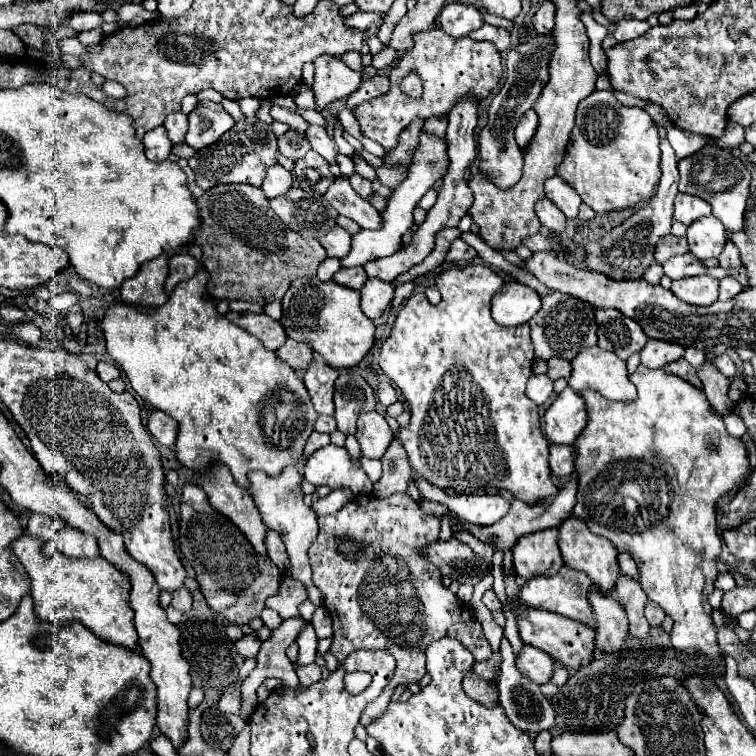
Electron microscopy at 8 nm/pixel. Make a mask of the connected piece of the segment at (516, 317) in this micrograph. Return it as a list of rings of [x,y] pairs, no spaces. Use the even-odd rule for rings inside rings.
[[[507,280],[503,288],[493,296],[491,314],[501,326],[527,324],[541,308],[539,294],[515,280]]]

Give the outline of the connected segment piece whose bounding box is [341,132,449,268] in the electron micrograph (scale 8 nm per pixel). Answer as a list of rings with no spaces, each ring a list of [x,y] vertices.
[[[421,132],[421,144],[415,150],[413,162],[409,166],[409,176],[407,176],[405,182],[401,182],[393,190],[393,196],[389,198],[387,208],[381,212],[381,216],[383,216],[383,228],[379,228],[379,230],[361,230],[359,234],[355,234],[353,236],[351,252],[345,258],[341,258],[341,266],[345,266],[345,268],[347,266],[363,266],[369,260],[377,260],[377,258],[389,256],[389,254],[393,254],[393,252],[397,252],[401,248],[401,236],[413,226],[413,210],[415,210],[417,202],[433,186],[433,182],[439,180],[441,174],[445,174],[445,170],[449,166],[447,146],[445,144],[447,144],[445,140]]]

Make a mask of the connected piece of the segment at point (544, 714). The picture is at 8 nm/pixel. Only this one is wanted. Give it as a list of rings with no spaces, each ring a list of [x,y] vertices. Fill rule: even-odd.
[[[505,636],[501,640],[501,678],[497,682],[497,688],[499,688],[499,700],[507,712],[507,718],[523,732],[529,732],[531,736],[535,736],[541,730],[547,730],[555,722],[555,712],[551,702],[541,694],[535,682],[529,682],[529,678],[519,674],[519,670],[515,668],[515,652]]]

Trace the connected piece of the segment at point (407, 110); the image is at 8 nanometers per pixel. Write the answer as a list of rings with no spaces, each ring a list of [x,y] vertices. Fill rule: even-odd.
[[[441,28],[415,34],[413,40],[415,40],[415,46],[407,50],[389,72],[391,88],[387,96],[371,98],[363,102],[361,106],[357,106],[357,110],[353,112],[361,126],[363,136],[379,142],[387,152],[397,146],[399,134],[415,118],[421,118],[421,120],[443,118],[465,96],[477,96],[479,100],[483,100],[495,90],[503,74],[501,54],[491,42],[475,42],[471,38],[451,38]],[[411,70],[415,70],[423,78],[425,92],[421,98],[409,98],[399,88],[401,80]]]

